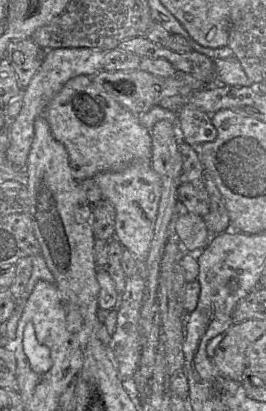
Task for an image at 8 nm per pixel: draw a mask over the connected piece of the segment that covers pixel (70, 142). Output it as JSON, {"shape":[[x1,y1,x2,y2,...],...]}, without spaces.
{"shape":[[79,75,66,82,52,98,44,115,54,137,66,147,73,177,80,182,104,171,121,171,136,160,151,160,151,129,144,127,139,116,122,106,96,82,96,75]]}

